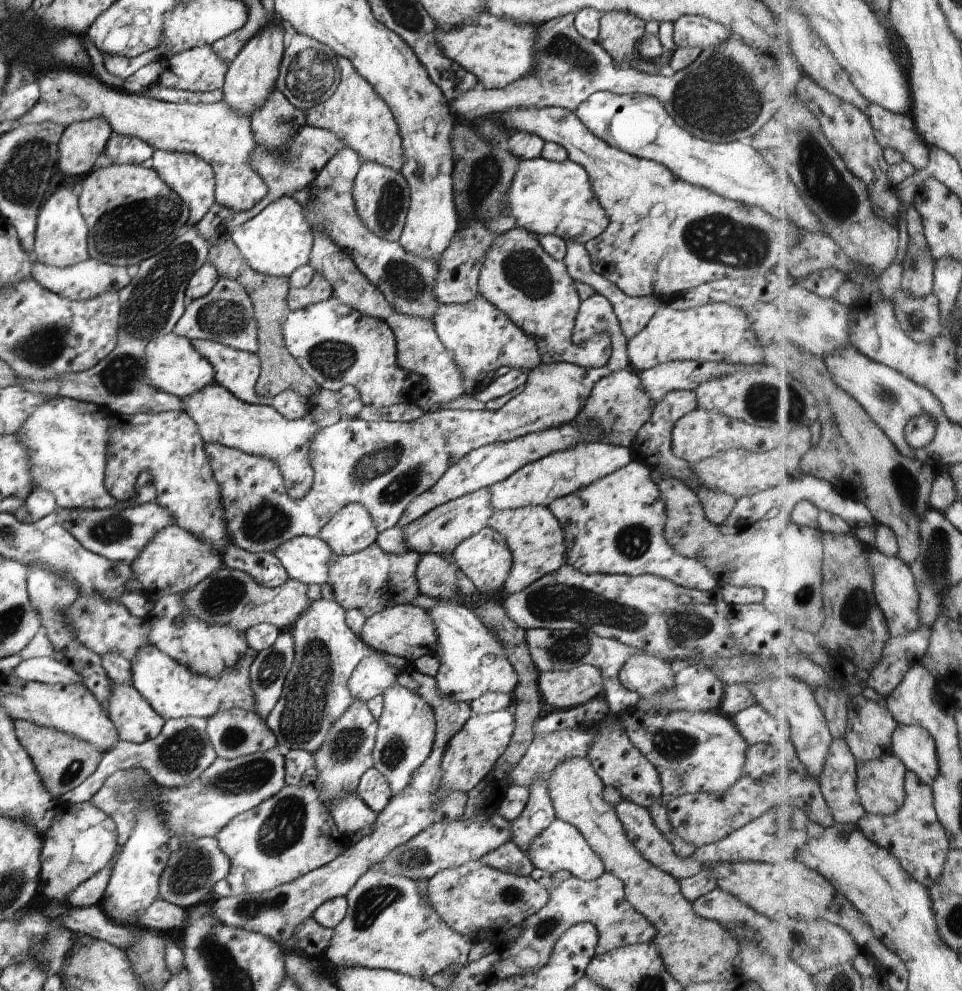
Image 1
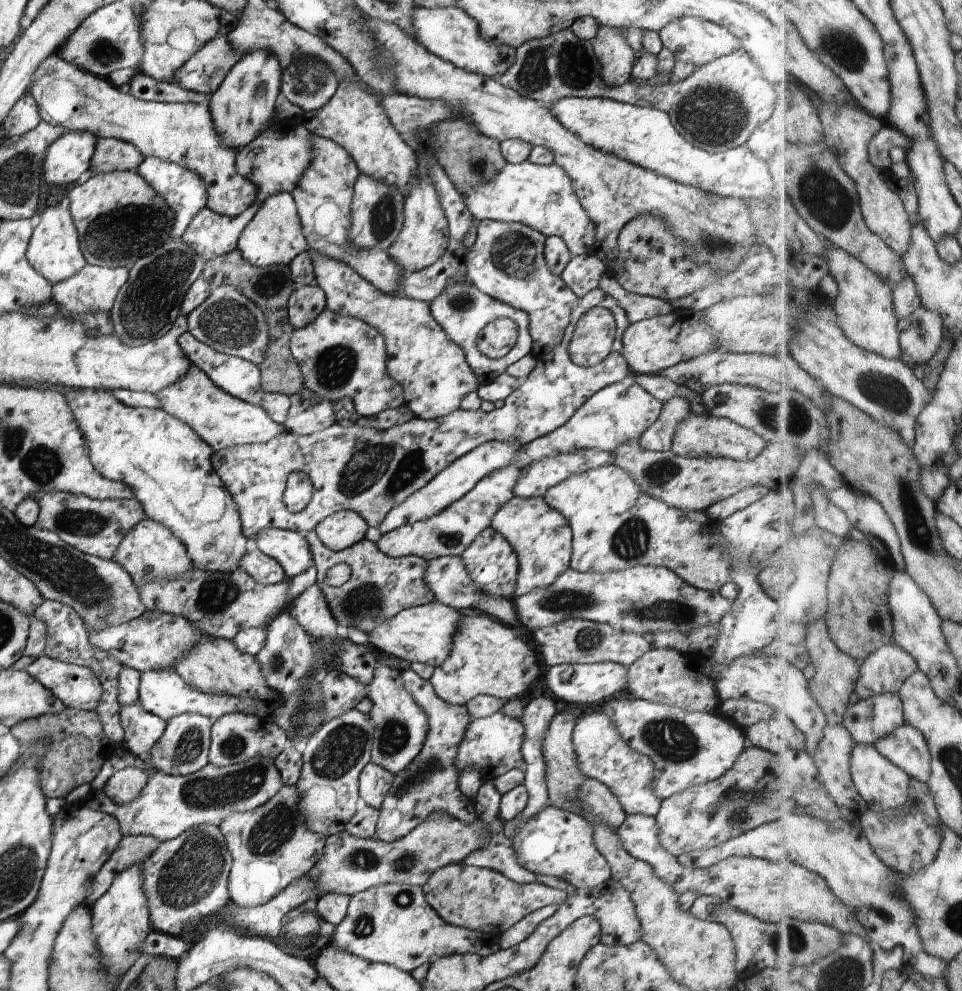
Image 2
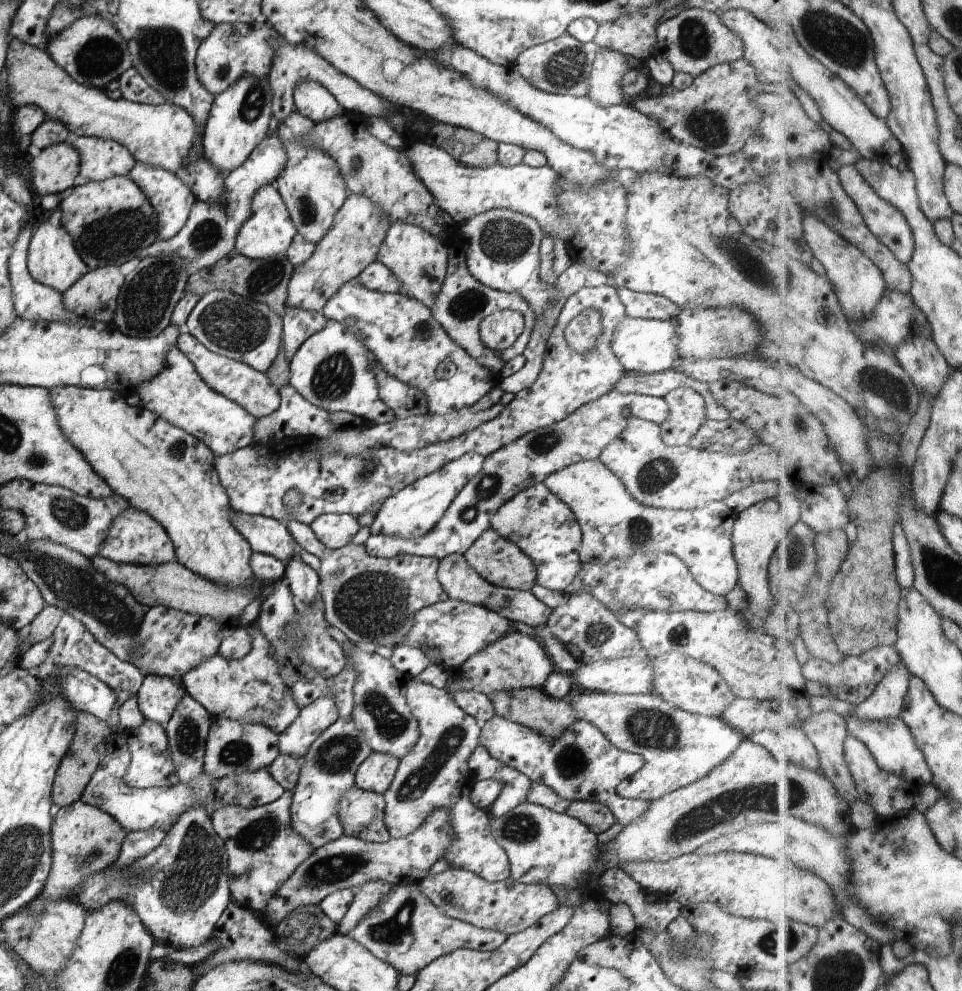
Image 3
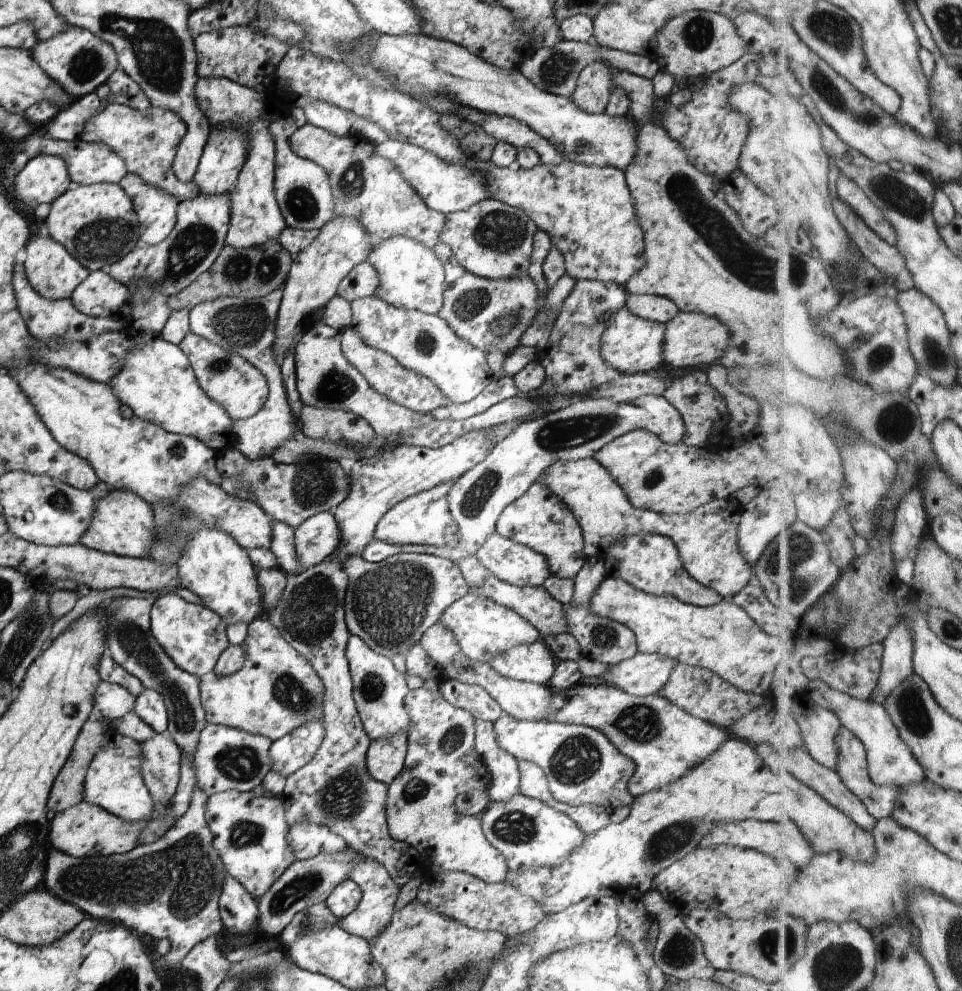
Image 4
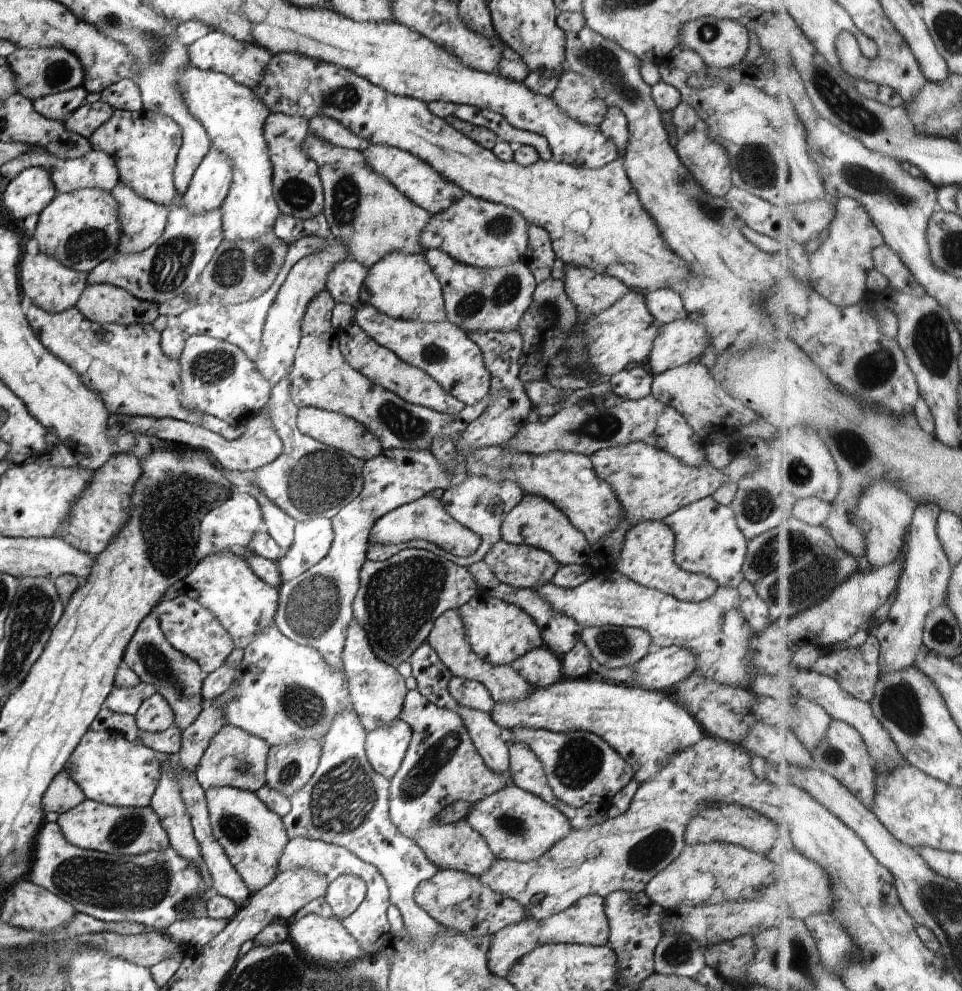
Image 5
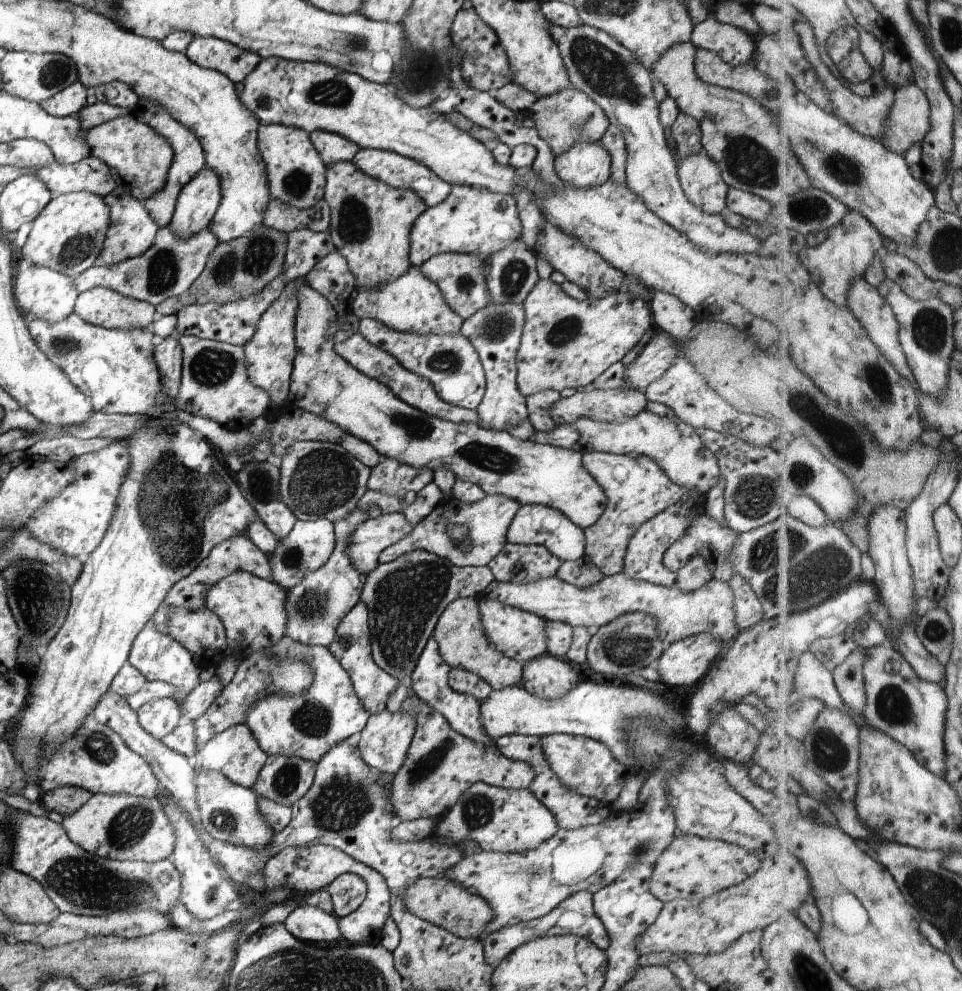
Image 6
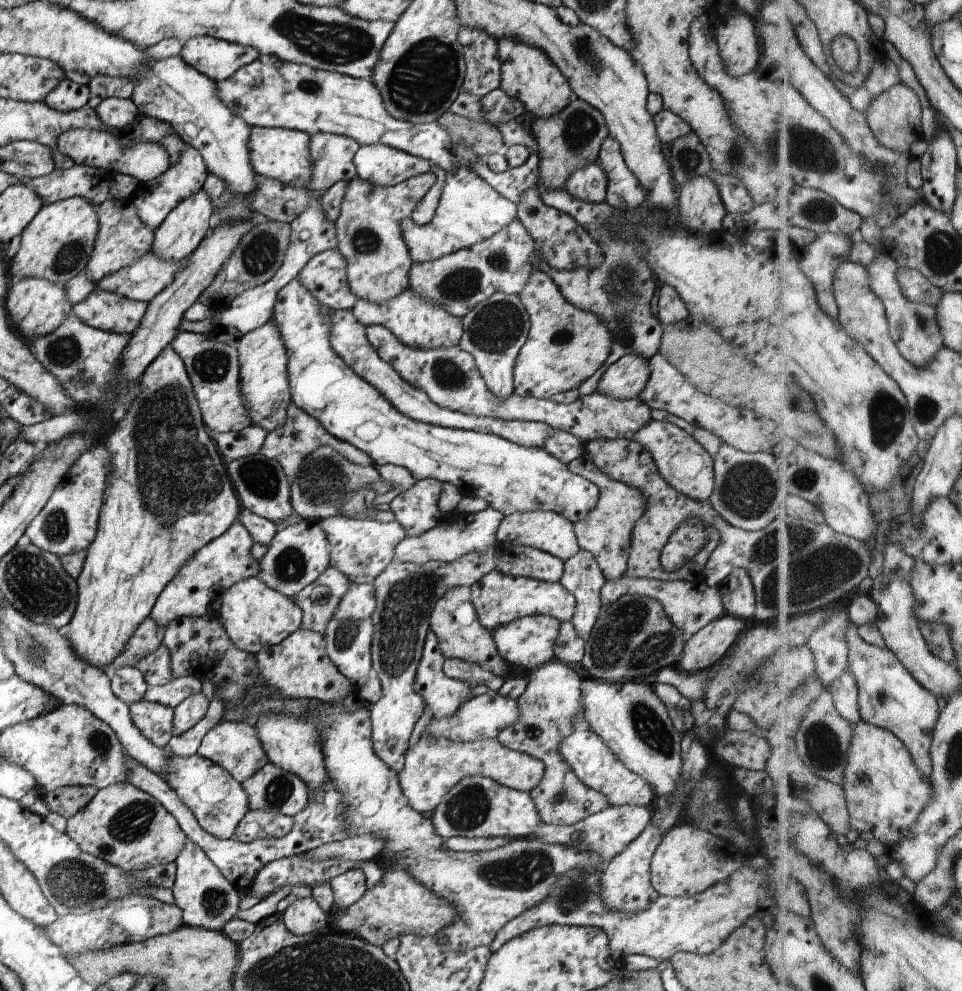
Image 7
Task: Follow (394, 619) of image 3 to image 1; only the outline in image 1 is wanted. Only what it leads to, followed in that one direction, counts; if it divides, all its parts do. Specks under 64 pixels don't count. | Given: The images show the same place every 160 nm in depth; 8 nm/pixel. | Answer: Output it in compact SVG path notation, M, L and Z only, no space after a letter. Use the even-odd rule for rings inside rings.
M374 542L351 555L332 553L327 564L327 582L331 585L334 601L345 610L360 610L368 618L390 604L406 605L416 600L419 586L415 575L420 555L416 551L397 555L384 552Z

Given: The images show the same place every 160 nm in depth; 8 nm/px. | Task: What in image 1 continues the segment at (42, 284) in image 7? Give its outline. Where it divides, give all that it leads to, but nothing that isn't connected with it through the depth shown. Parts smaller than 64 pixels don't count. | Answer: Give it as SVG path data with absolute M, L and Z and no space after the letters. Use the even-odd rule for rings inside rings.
M64 182L42 206L35 226L32 257L42 265L67 267L89 258L87 222L78 206L78 197L72 192L72 183Z

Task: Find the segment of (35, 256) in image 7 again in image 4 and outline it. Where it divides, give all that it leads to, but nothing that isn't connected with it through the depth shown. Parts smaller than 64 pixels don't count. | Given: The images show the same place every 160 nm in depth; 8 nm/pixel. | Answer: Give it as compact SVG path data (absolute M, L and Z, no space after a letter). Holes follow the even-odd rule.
M116 183L73 185L51 202L50 213L43 223L49 236L91 273L126 256L138 246L141 232L132 199Z

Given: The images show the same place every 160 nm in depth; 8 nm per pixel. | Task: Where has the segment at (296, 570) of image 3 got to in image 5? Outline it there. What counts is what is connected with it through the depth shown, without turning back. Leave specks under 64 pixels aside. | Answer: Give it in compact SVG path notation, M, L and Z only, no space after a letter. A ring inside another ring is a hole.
M256 485L251 488L262 513L264 530L287 551L292 544L297 520L286 514L275 502L272 502Z

